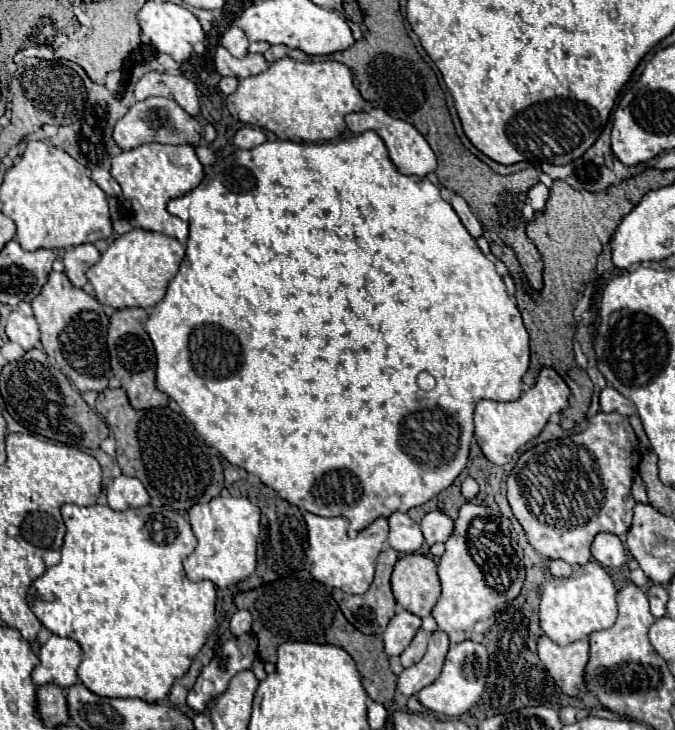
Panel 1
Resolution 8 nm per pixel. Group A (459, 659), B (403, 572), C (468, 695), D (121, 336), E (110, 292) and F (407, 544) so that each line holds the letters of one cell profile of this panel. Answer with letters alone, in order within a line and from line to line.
A C
B
D
E
F

